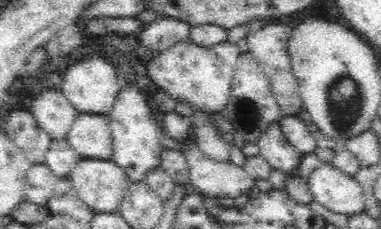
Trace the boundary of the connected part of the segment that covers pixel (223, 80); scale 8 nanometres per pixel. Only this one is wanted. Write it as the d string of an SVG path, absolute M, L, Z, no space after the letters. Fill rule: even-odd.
M184 40L163 56L148 59L147 68L152 79L161 88L167 89L179 100L194 104L197 115L213 114L223 110L230 90L231 76L240 54L236 44L227 40L209 47L196 46L191 41Z

